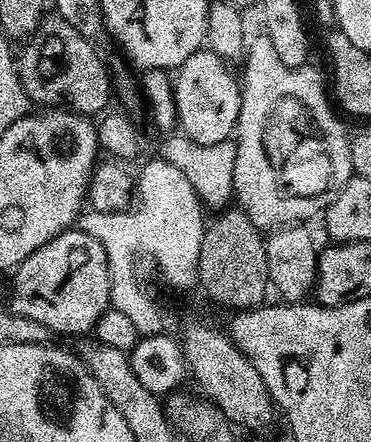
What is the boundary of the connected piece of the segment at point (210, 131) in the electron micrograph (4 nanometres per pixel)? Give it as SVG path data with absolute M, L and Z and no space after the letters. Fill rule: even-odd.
M200 50L194 52L174 73L173 85L178 112L178 127L184 136L188 136L193 142L209 144L228 139L234 133L235 125L239 122L239 98L241 95L241 84L230 72L228 61L222 60L215 52Z

